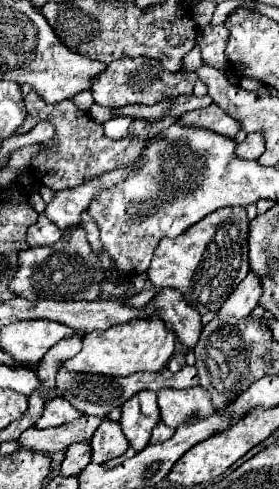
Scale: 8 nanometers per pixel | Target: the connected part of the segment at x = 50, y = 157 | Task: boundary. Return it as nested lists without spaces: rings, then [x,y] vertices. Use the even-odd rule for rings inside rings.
[[[30,92],[28,96],[24,96],[24,102],[26,102],[28,118],[26,118],[26,124],[22,124],[20,134],[30,132],[42,120],[48,120],[54,126],[54,138],[44,144],[45,150],[32,156],[32,168],[38,172],[38,178],[46,188],[58,192],[64,188],[76,188],[78,184],[84,184],[86,180],[92,180],[94,176],[102,176],[102,172],[110,172],[114,168],[122,168],[122,164],[134,162],[140,156],[142,146],[148,144],[150,138],[158,136],[166,126],[180,120],[182,114],[210,106],[212,98],[208,94],[202,98],[198,98],[194,94],[178,96],[172,100],[172,106],[168,108],[168,112],[162,116],[160,122],[148,124],[148,120],[144,120],[144,118],[134,118],[132,128],[128,130],[128,136],[122,140],[108,138],[104,134],[102,124],[94,122],[86,112],[76,108],[76,104],[72,100],[62,100],[58,104],[46,104],[36,92]]]

